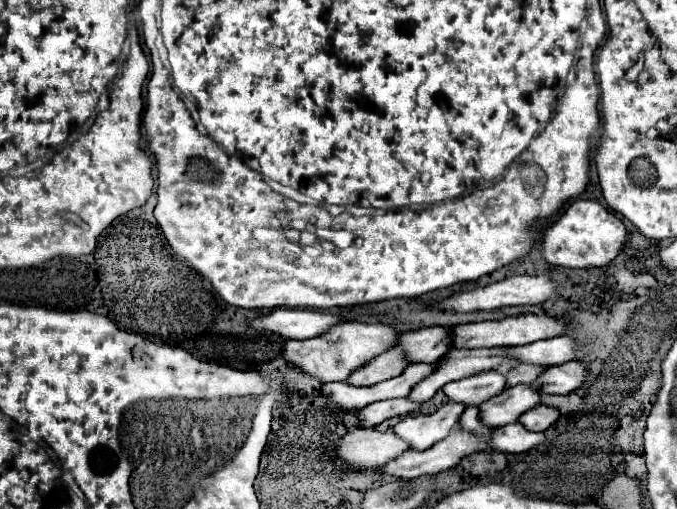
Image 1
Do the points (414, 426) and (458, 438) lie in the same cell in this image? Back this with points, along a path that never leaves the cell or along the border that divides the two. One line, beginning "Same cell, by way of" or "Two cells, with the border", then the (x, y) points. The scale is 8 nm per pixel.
Two cells, with the border (410, 449), (426, 451), (433, 447), (433, 445), (436, 445), (441, 439), (449, 435), (452, 428), (457, 427), (460, 416), (464, 411)

